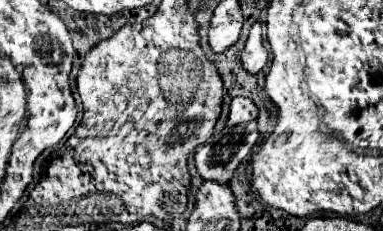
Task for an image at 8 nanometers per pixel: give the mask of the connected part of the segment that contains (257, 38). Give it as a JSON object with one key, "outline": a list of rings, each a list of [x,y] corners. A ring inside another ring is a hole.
{"outline":[[[253,23],[245,49],[241,51],[241,65],[247,73],[259,75],[269,61],[269,53],[263,47],[263,27],[261,23]]]}

